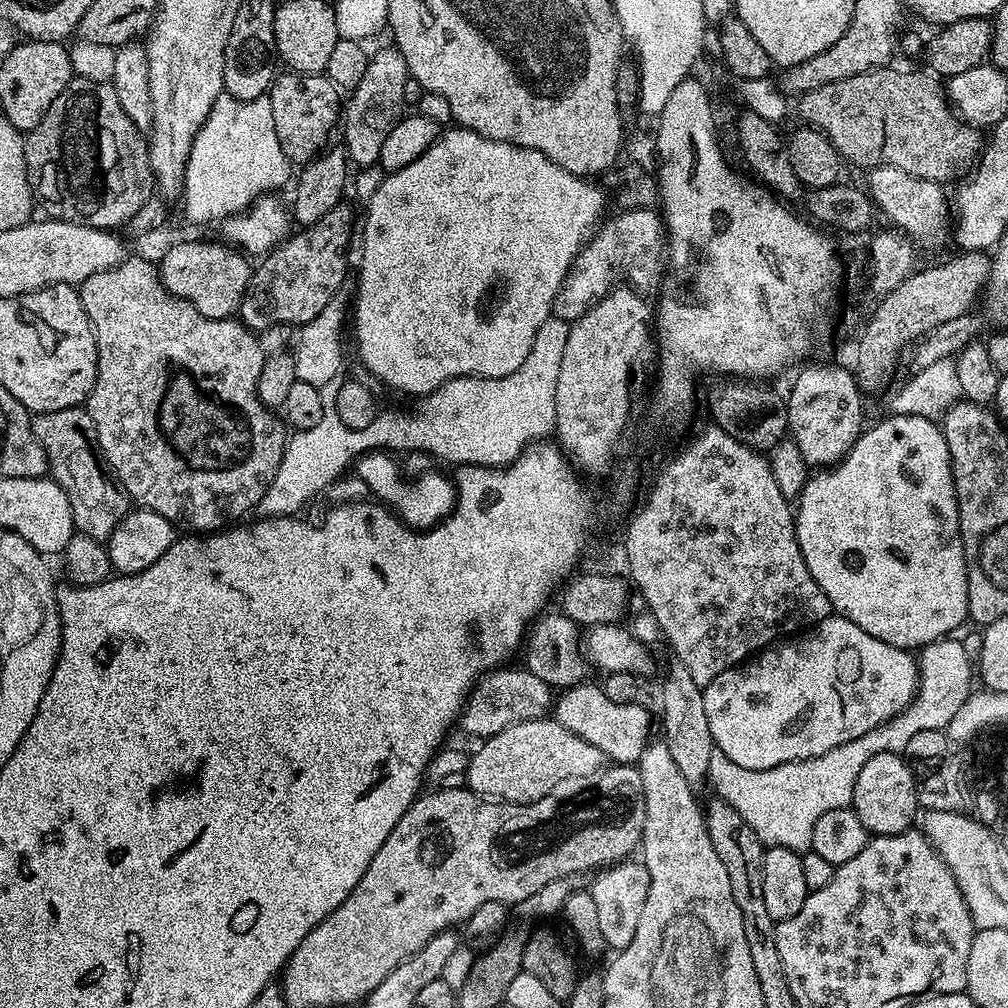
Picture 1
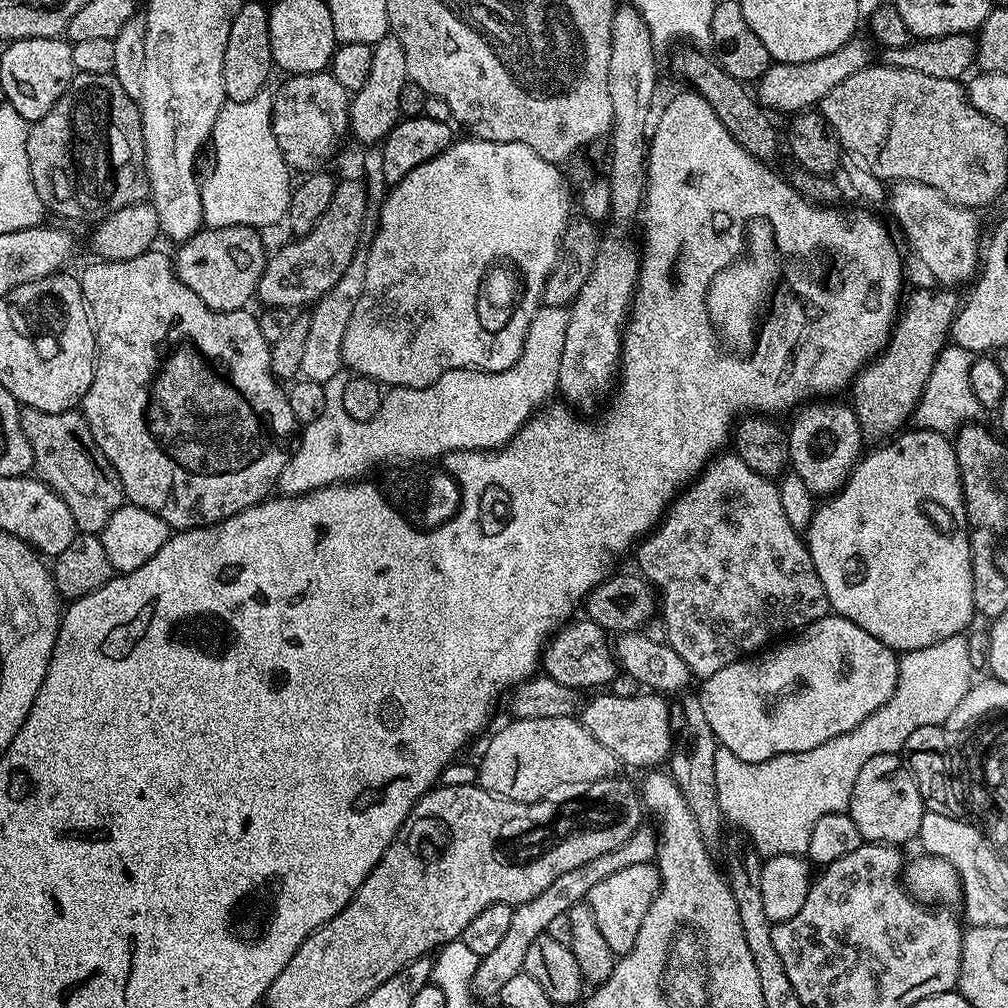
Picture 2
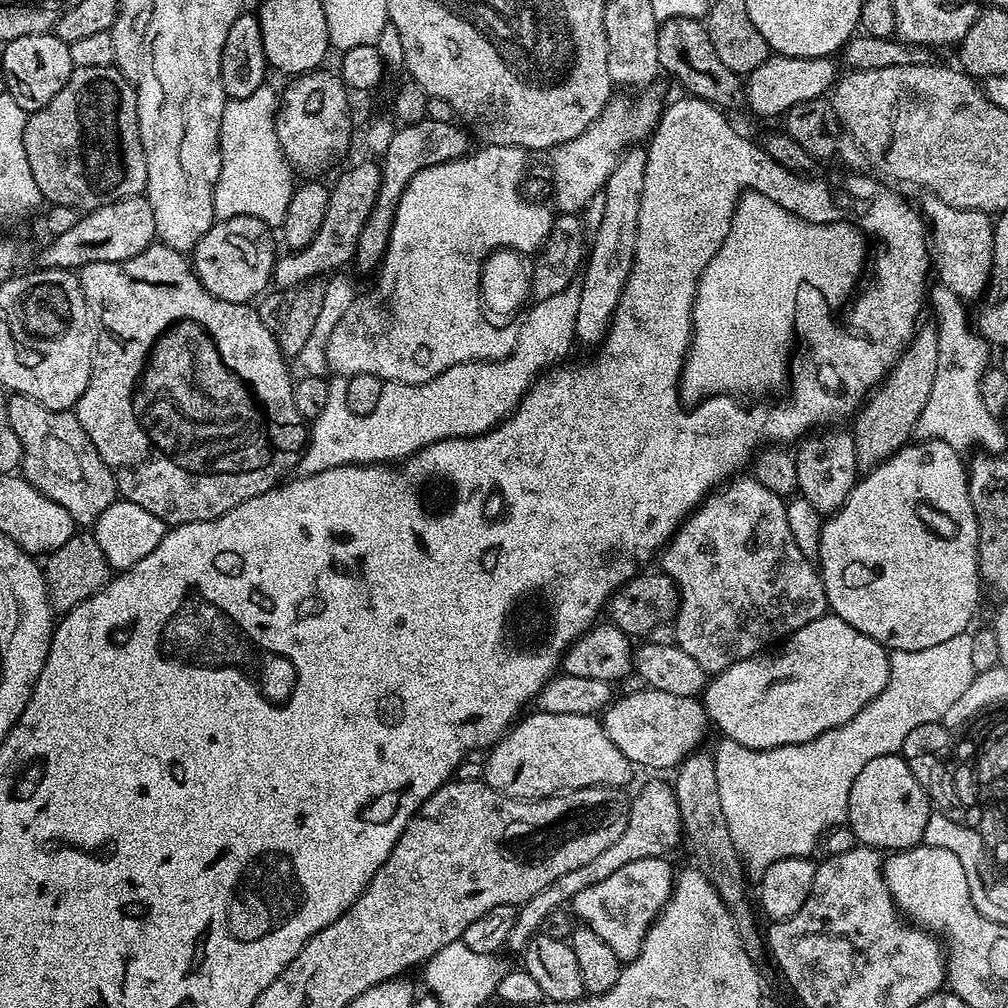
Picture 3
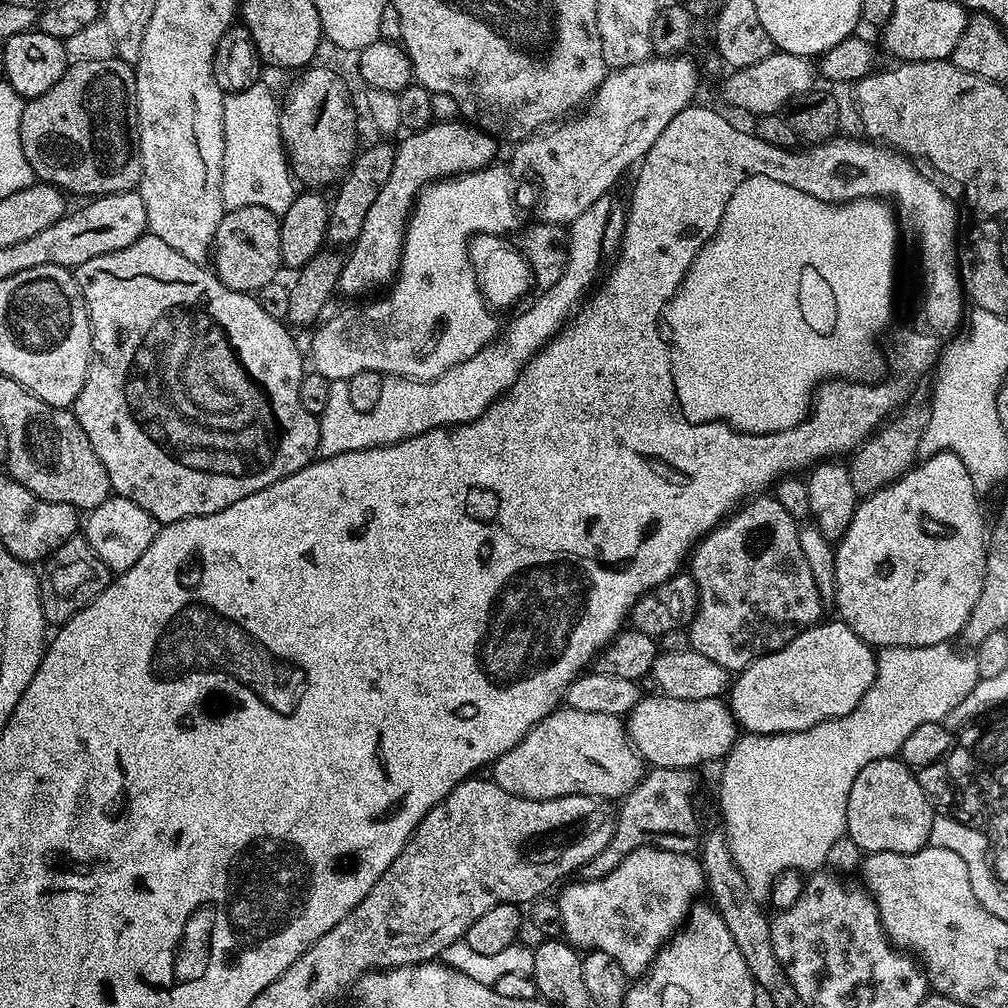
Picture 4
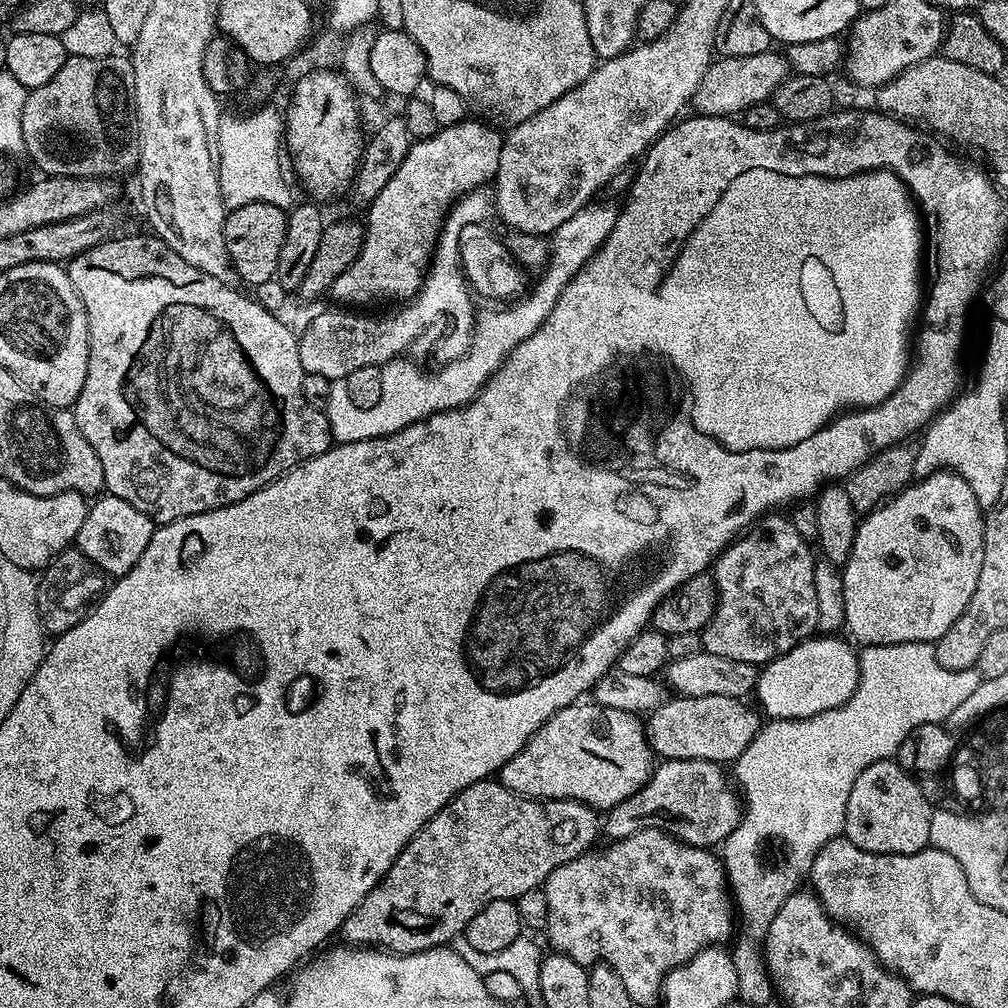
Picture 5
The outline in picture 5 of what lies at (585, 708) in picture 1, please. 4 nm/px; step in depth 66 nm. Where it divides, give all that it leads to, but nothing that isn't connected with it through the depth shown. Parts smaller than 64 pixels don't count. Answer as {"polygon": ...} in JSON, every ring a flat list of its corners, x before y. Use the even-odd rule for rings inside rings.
{"polygon":[[676,696,647,713,648,745,657,757,666,760,709,760,731,765,759,734,762,716,751,703,734,696]]}

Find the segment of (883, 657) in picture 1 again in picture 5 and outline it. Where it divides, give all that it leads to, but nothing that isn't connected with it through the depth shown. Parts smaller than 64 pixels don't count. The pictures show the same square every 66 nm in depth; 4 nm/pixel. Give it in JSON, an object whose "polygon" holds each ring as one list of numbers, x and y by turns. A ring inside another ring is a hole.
{"polygon":[[813,634,794,646,794,650,759,669,754,689,755,703,768,720,810,718,834,710,849,700,860,681,860,657,847,639,840,638,836,634]]}

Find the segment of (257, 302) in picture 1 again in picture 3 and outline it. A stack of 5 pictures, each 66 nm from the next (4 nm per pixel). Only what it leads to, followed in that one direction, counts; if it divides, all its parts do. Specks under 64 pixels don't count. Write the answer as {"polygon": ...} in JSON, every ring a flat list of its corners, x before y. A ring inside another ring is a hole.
{"polygon":[[359,162,349,172,344,172,328,190,326,218,322,218,322,227,314,234,314,242,299,250,288,250,277,259,272,270,275,287,280,290,295,290,301,284,307,284,317,278,339,273,345,266,351,265,356,254,356,243,374,210,374,202,380,189,380,164]]}

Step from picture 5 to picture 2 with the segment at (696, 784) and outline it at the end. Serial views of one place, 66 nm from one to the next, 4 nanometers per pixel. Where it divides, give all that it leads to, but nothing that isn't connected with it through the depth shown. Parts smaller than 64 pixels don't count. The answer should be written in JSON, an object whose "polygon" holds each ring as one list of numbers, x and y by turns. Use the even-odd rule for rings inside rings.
{"polygon":[[647,826,636,828,627,842,618,846,618,850,610,850,610,854,602,854,602,858,594,858,594,862,586,862,586,866,578,866,578,870,561,874,559,878,554,878,554,882,550,882,550,886,546,886,546,890,542,890,542,894,530,898,530,902,515,905,510,918,510,926,506,929,502,942,493,952,480,957,478,970,472,976,473,993,477,997,499,997,502,986,506,986,506,982,510,982,514,974,524,971,526,950,530,950,530,942,545,935,550,922,554,922,554,918,567,914,570,906,587,901,590,890,598,886,598,882,610,878,610,874,618,874,618,870,626,870,626,866,653,863,656,858,657,833,651,827,649,828]]}

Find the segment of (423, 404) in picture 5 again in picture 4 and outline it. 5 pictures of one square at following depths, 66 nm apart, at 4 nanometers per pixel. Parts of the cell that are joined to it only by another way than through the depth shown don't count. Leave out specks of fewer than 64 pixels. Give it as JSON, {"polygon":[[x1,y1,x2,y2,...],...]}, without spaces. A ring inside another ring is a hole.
{"polygon":[[611,195,598,198,583,214,578,214,570,226,568,261,562,278,552,288,545,288,540,297,509,326,500,344,489,343,474,358,454,365,437,380,410,380,407,376,390,376,384,381,384,393,378,406,369,412,359,412,350,406,350,390,346,380,333,380,326,410,320,421,321,457,337,456,367,448,381,448,383,444,397,444,429,432,431,428,450,428,453,424,468,424,477,420,490,405,507,393,528,361,569,323,578,305,585,299,588,287,596,280,600,259,605,257,602,237,606,235,606,222,614,207]]}

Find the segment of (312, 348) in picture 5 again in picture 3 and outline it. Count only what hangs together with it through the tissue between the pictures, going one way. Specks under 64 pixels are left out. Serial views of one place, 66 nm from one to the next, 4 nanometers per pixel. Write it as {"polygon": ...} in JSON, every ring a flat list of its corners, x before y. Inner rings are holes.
{"polygon":[[480,146,480,149,469,151,467,156,459,156,456,160,435,164,429,168,424,168,402,190,402,198,396,207,394,222,390,230,388,245,384,251,383,258,380,259,378,271,375,273,376,285,369,292,361,291,357,295,356,301,350,310,343,315,334,332,330,334,326,358,328,367,337,376,357,376,358,374,374,374,382,381,394,384,427,384,438,374,450,370,450,366,455,364,465,364,471,360,504,360,516,347,517,329,500,328,497,332,492,332,489,336,484,336,484,328,480,325,480,314,482,315,481,297,480,297,480,270,485,257,497,249,511,249,519,254,539,253,544,247,544,241,552,232,553,213,548,213,548,208,544,204,535,204,532,200,527,200,520,193,520,183,524,180,524,171,528,168,528,160,525,149,511,148,510,146]]}

